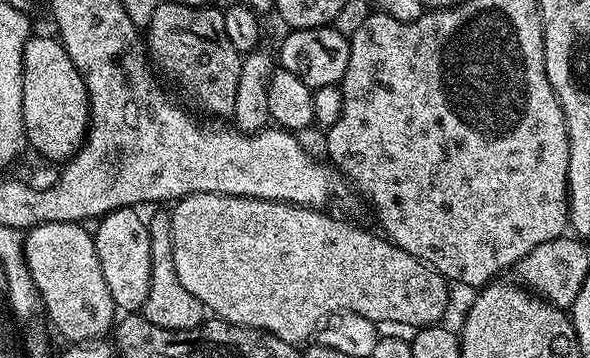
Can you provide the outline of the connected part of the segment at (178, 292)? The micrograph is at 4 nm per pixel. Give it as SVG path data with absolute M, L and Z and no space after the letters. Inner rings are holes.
M165 209L154 211L157 212L147 219L151 237L151 290L147 293L147 301L142 305L140 314L151 321L151 325L159 325L159 329L190 331L205 322L207 312L195 293L187 293L183 281L179 281L179 273L175 273L173 221L170 212Z

